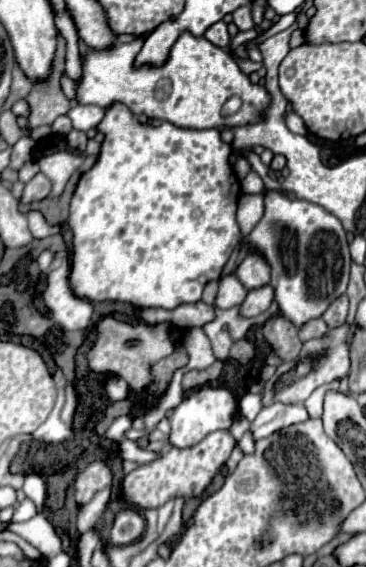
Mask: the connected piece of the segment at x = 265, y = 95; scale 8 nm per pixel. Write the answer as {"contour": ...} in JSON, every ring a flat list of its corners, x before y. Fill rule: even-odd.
{"contour":[[182,33,178,37,178,41,174,43,168,61,162,67,140,67,134,69,132,61,136,57,136,53,142,47,142,37,130,41,130,43,118,43,106,51,88,51,82,69,84,69,84,77,82,81,76,85,76,93,78,93,78,103,92,103,92,105,100,105,100,107,110,107,114,101,120,101,124,105,128,105,132,109,132,113,140,115,146,113,148,117,154,119,164,119,170,121,178,127,190,127,190,129,218,129,218,127,242,127,242,125,250,125,250,123,258,123,262,121,264,111,270,107,270,93,264,85,252,83,248,79,248,75,242,73,242,69,238,67,238,63,232,59,232,55,222,49,216,47,214,43,210,43,204,37,194,37,192,33],[230,95,240,95,242,97,242,109,230,117,222,117,220,109,224,105,224,101]]}

